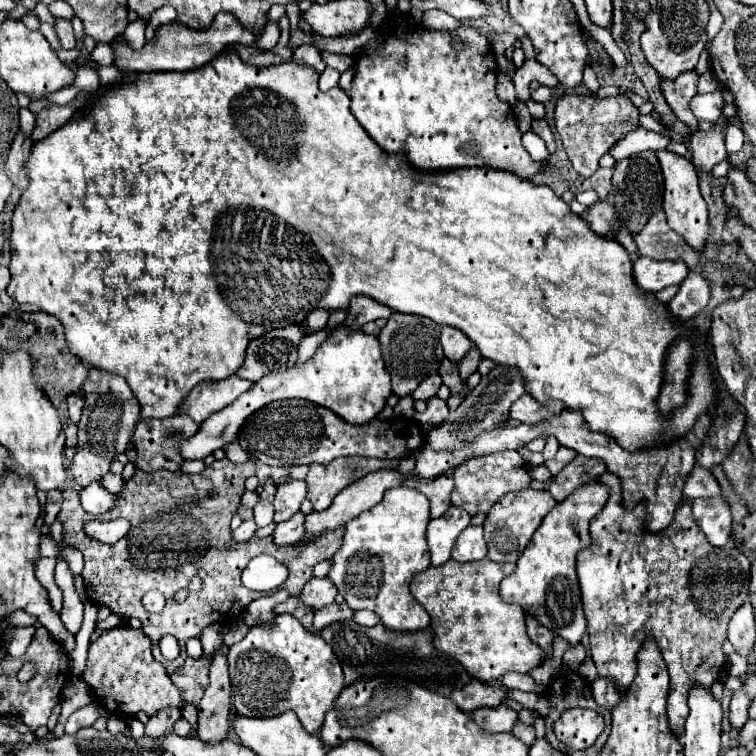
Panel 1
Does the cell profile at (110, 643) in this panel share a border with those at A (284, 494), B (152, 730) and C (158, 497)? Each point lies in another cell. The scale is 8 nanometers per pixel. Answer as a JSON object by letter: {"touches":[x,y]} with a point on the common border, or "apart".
{"A":"apart","B":{"touches":[165,708]},"C":{"touches":[161,663]}}

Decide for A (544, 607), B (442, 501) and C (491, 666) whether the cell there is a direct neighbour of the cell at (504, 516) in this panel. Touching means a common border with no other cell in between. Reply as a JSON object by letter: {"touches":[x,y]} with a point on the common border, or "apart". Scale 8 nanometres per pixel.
{"A":{"touches":[535,531]},"B":"apart","C":{"touches":[499,561]}}

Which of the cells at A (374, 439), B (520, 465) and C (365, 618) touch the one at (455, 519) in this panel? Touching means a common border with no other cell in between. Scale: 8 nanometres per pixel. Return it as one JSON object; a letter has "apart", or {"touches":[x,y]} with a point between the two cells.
{"A":"apart","B":{"touches":[462,509]},"C":"apart"}

